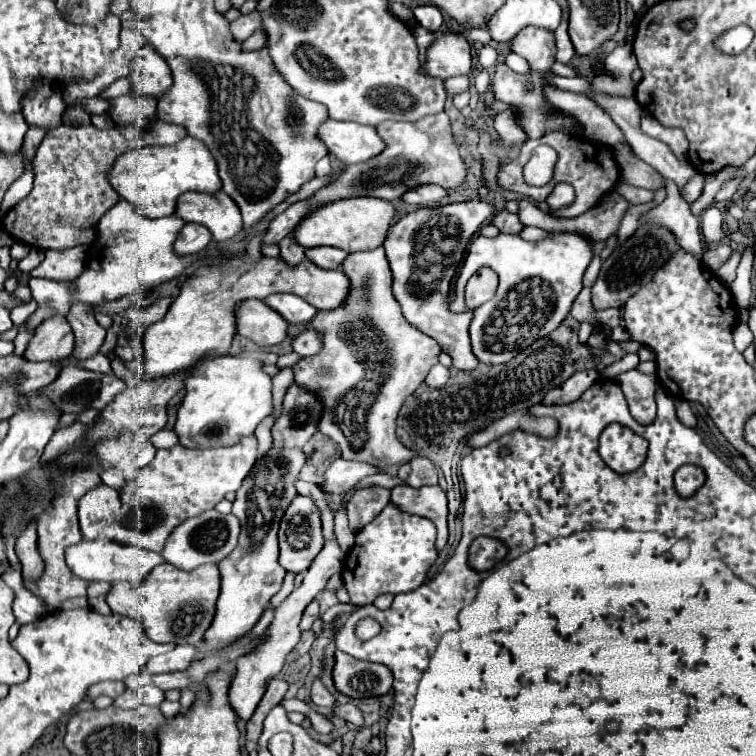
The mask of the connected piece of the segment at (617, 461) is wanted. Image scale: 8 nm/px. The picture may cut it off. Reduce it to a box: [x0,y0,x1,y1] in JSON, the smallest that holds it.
[599,422,647,472]

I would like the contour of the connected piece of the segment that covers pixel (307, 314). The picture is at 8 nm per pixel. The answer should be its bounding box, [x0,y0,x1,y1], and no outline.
[263,292,317,324]

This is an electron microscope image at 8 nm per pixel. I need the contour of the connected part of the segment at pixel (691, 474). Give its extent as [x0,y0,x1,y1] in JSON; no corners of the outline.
[677,464,705,498]

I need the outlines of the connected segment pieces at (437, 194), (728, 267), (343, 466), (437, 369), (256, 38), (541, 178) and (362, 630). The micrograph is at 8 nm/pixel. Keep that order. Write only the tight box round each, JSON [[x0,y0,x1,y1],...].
[[401,186,447,206],[715,252,741,288],[323,458,377,494],[425,364,449,388],[243,29,267,51],[525,146,557,186],[355,618,379,641]]

